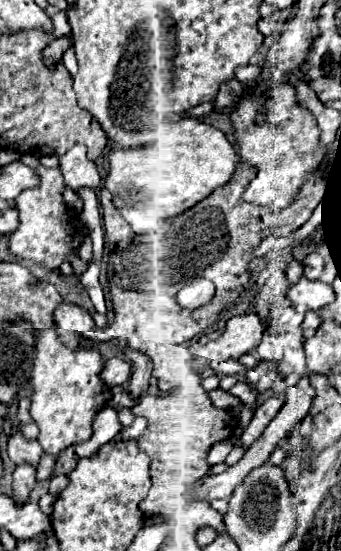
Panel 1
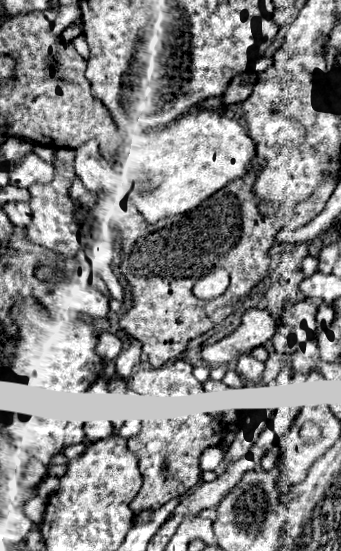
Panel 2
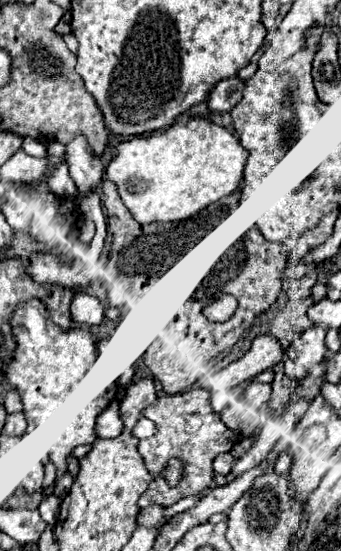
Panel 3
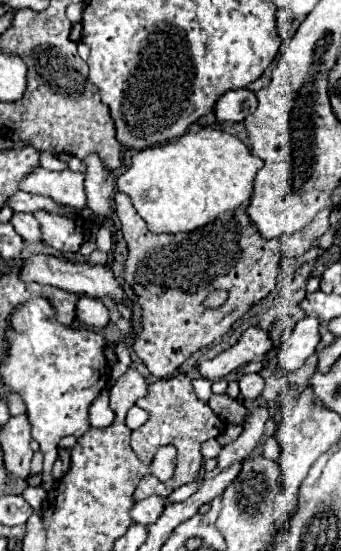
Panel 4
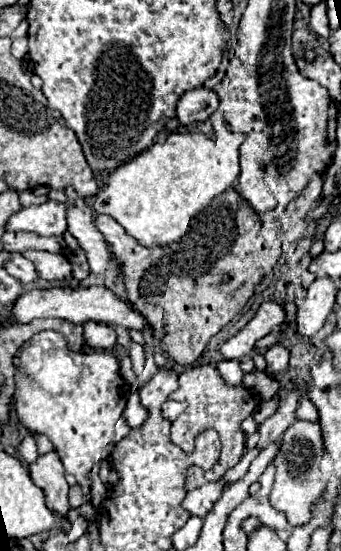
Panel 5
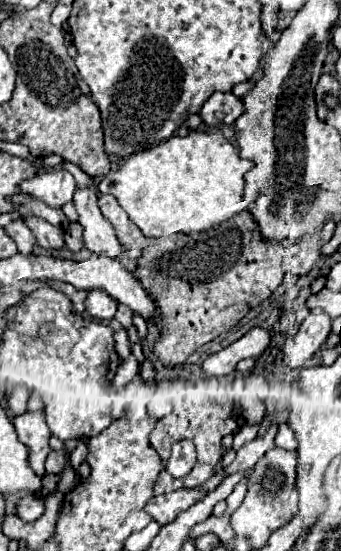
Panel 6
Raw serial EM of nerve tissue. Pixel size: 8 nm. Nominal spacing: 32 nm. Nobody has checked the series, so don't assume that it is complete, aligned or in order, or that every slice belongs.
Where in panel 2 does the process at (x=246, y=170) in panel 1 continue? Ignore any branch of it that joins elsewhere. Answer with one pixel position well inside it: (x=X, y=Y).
(x=163, y=260)

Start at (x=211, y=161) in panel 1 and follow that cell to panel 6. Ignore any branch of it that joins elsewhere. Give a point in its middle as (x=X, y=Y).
(x=189, y=183)

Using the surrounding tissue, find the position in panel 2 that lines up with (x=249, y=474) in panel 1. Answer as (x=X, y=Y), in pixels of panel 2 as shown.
(x=238, y=483)

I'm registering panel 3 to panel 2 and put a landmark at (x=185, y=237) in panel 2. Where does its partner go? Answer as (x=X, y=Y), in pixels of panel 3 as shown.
(x=173, y=242)

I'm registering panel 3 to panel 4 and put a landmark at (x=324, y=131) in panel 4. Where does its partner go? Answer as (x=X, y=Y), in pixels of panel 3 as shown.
(x=310, y=118)

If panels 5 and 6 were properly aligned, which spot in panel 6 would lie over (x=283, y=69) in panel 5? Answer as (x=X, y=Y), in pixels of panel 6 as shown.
(x=302, y=108)

